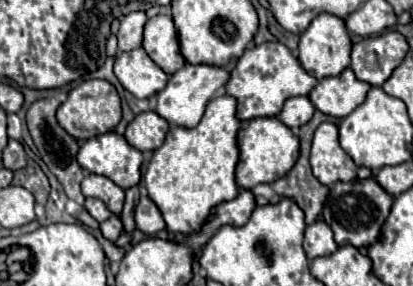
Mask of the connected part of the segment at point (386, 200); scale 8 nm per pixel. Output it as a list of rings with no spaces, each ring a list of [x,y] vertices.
[[[375,178],[337,182],[331,186],[331,194],[325,202],[323,220],[331,226],[335,234],[335,242],[339,246],[349,244],[349,246],[355,246],[357,250],[365,250],[367,246],[377,242],[381,226],[389,216],[391,204],[393,204],[393,198],[377,184]]]

